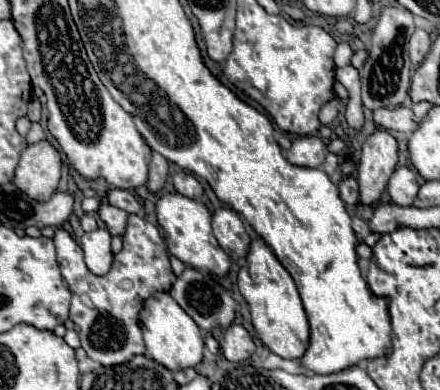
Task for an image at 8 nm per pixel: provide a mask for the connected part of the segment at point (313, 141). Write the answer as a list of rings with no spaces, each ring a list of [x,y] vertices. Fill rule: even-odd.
[[[298,136],[294,138],[290,150],[284,152],[284,158],[296,166],[320,168],[328,150],[318,136]]]

